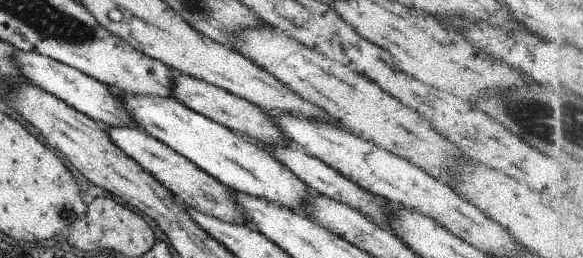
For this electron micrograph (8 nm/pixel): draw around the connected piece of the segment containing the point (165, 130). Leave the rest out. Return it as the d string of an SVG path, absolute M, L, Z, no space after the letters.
M116 92L115 97L119 99L125 113L131 117L131 124L135 128L161 141L228 189L265 199L269 203L275 203L293 211L299 212L299 207L305 205L307 193L311 190L293 173L289 173L289 169L283 167L266 147L248 141L241 135L236 136L228 128L191 111L171 97L131 95L131 93L120 92Z

